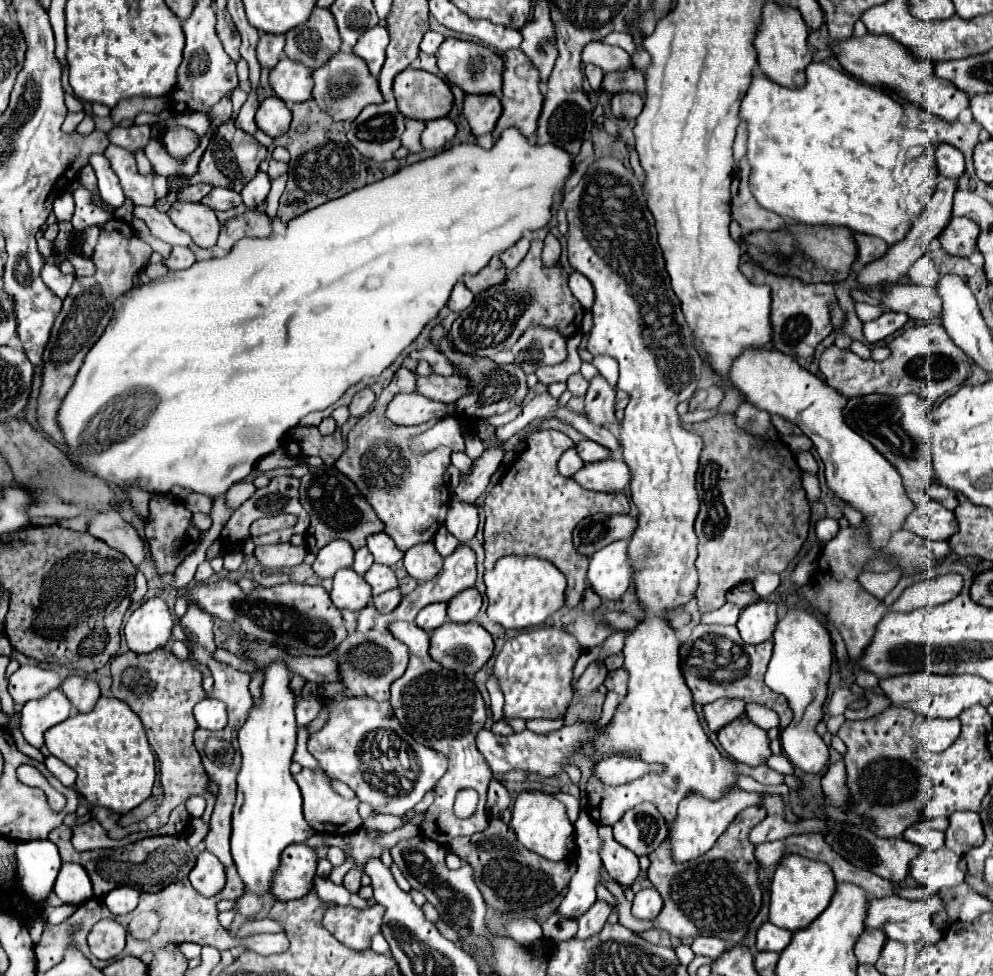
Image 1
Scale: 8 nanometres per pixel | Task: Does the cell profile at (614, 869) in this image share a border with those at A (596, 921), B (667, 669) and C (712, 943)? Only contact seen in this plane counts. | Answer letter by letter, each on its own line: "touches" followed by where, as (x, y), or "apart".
A: apart
B: touches (605, 825)
C: apart

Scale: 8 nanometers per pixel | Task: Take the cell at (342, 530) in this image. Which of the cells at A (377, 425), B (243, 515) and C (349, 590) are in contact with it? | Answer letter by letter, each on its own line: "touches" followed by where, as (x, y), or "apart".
A: touches (361, 494)
B: touches (303, 506)
C: apart

